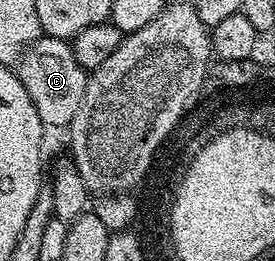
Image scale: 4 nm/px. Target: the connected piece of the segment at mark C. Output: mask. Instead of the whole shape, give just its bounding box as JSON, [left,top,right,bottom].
[16,35,88,128]

